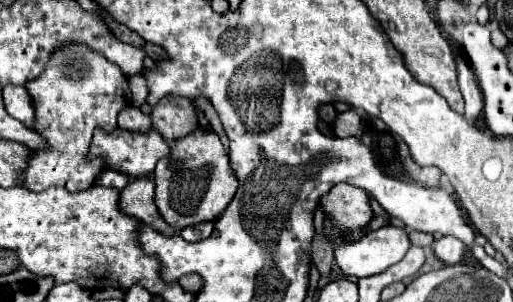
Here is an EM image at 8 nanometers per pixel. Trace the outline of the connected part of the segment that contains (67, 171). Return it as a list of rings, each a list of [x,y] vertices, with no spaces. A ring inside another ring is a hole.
[[[65,43],[51,53],[43,73],[39,77],[27,81],[23,87],[27,89],[27,93],[33,101],[33,107],[35,107],[33,129],[47,141],[47,149],[31,151],[31,157],[27,159],[29,165],[21,175],[23,187],[31,189],[31,191],[43,191],[49,185],[59,185],[59,187],[65,187],[67,191],[89,189],[95,183],[97,175],[105,169],[103,157],[89,157],[89,145],[91,145],[93,131],[103,129],[105,133],[111,133],[117,129],[119,111],[123,111],[127,105],[131,105],[131,91],[127,85],[127,77],[121,73],[119,65],[109,63],[103,53],[93,51],[89,45]]]

